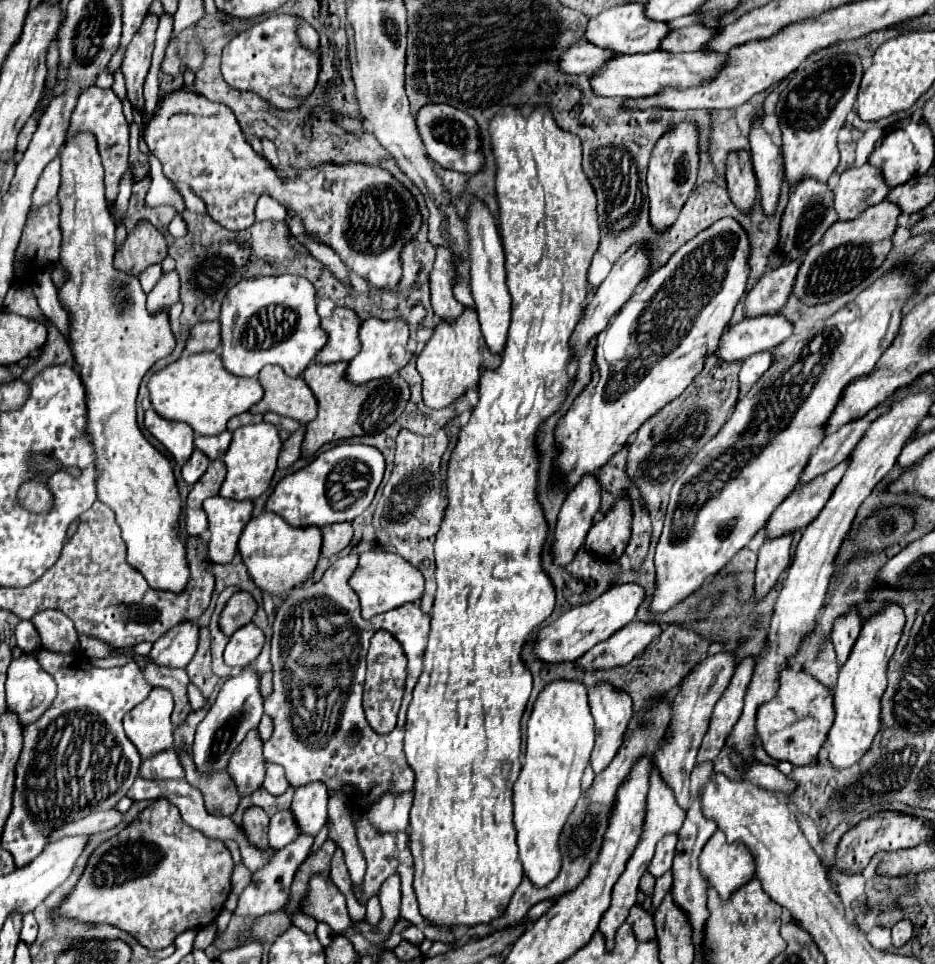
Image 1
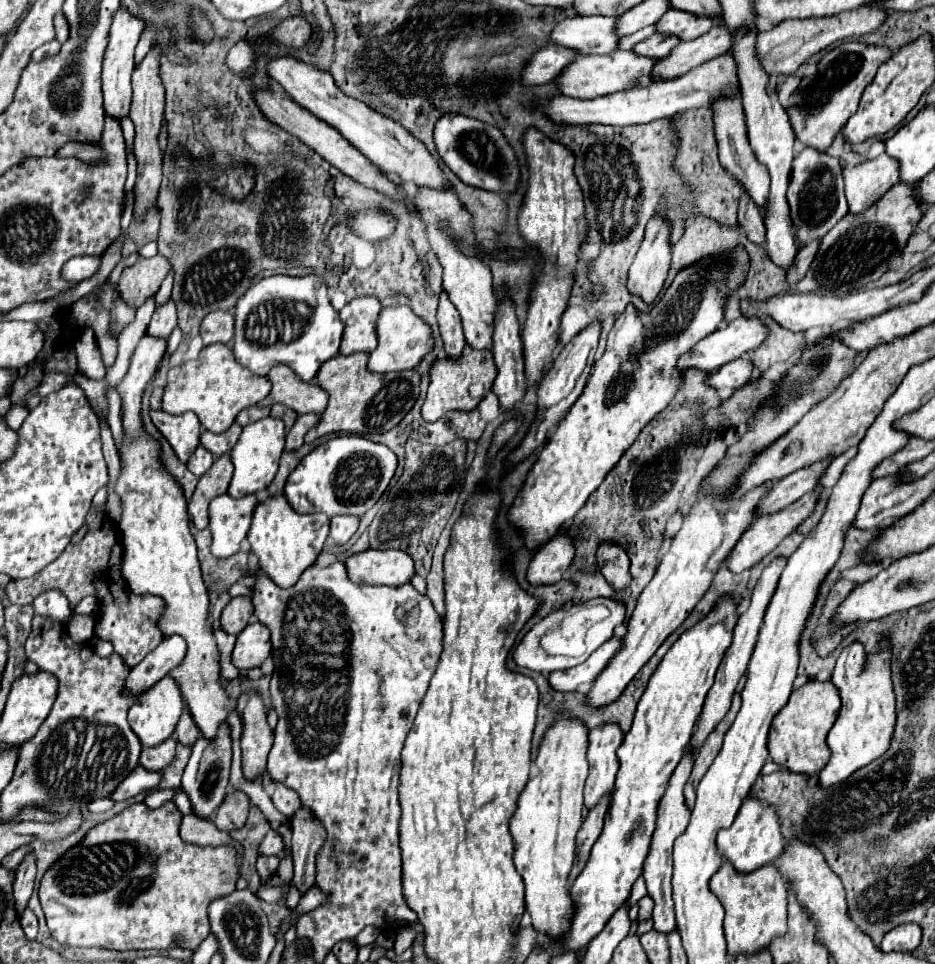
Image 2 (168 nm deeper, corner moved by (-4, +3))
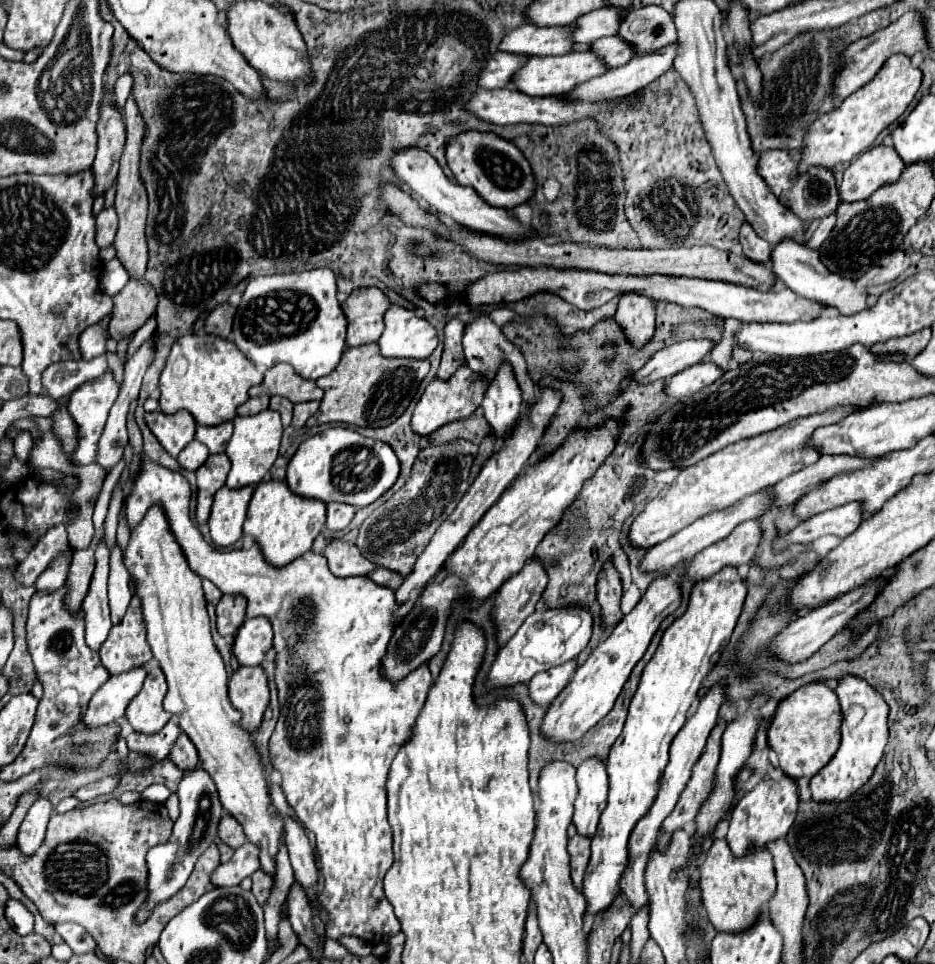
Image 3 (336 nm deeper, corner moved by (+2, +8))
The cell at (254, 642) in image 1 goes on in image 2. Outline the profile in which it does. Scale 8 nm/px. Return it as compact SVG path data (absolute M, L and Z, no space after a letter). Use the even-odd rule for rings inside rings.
M252 621L236 639L236 647L232 651L232 663L238 669L260 667L264 659L270 655L270 631L260 621Z

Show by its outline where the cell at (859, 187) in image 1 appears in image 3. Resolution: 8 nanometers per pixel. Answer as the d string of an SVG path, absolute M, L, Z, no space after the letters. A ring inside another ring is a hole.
M876 146L856 160L852 160L840 184L842 202L856 202L868 198L874 190L892 184L904 170L904 162L892 146Z

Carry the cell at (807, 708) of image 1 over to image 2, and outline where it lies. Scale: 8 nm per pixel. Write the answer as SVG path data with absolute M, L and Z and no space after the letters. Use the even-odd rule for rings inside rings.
M808 681L800 689L792 691L788 705L774 717L770 735L768 735L768 751L776 765L786 767L792 773L802 773L806 777L818 775L828 763L830 749L826 745L826 735L832 729L840 711L840 695L838 689L828 681Z

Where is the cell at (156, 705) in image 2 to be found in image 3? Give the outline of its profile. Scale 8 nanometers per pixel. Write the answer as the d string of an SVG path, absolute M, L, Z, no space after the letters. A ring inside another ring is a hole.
M152 666L148 670L142 690L138 692L138 696L130 700L126 708L126 720L130 722L134 732L156 734L168 724L170 714L162 708L164 696L166 696L166 678L162 676L162 670L158 666Z

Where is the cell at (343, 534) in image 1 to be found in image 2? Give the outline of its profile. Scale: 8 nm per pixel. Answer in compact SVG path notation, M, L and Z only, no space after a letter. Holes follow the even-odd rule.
M340 515L340 517L332 517L332 525L330 525L330 539L338 545L348 543L348 539L356 533L358 529L358 517L352 515Z

